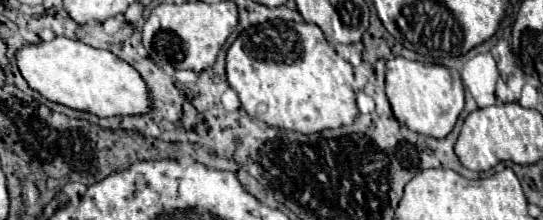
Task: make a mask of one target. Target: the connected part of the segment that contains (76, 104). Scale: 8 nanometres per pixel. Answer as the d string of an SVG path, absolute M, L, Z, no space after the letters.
M56 36L50 42L26 44L16 50L16 66L28 86L46 100L96 116L132 116L150 110L150 94L140 74L108 50L92 48L80 40Z

